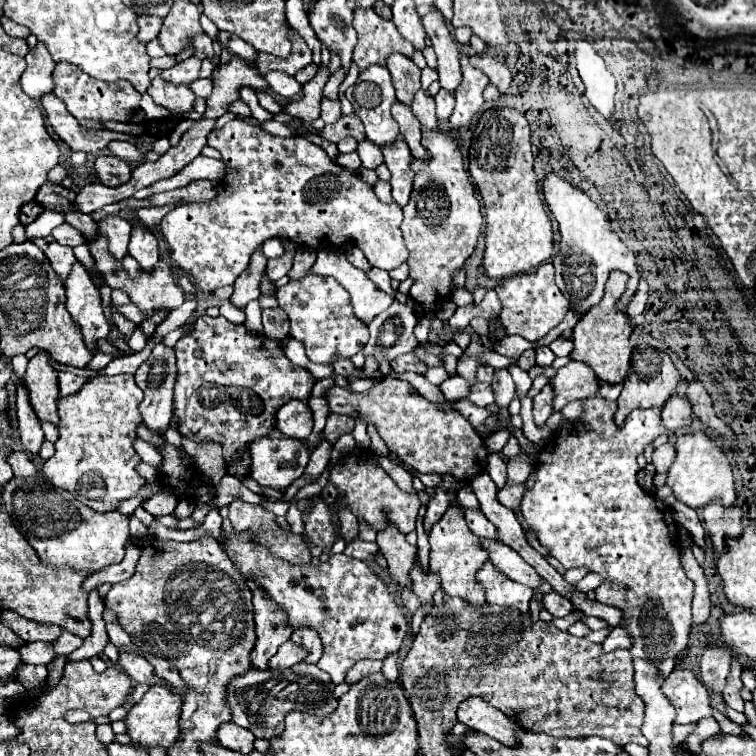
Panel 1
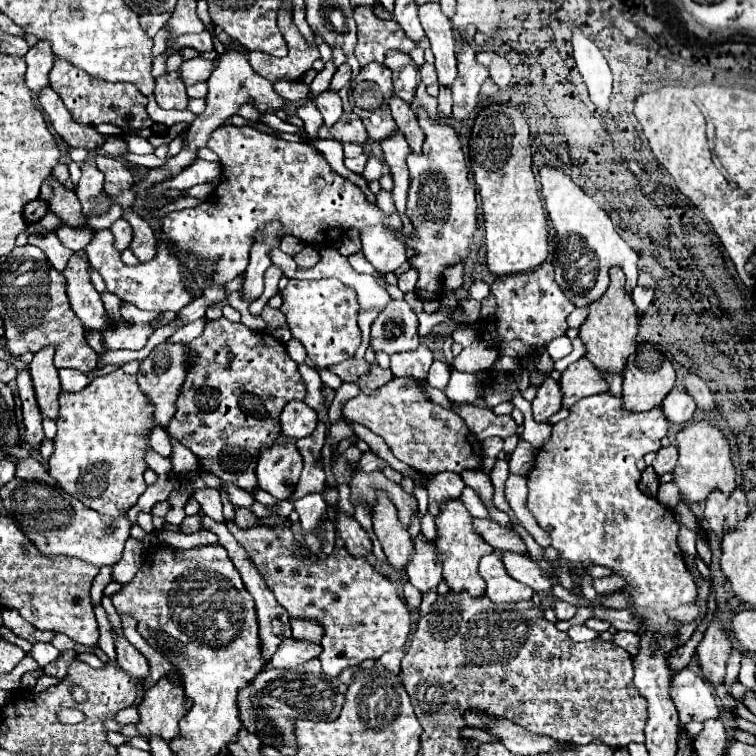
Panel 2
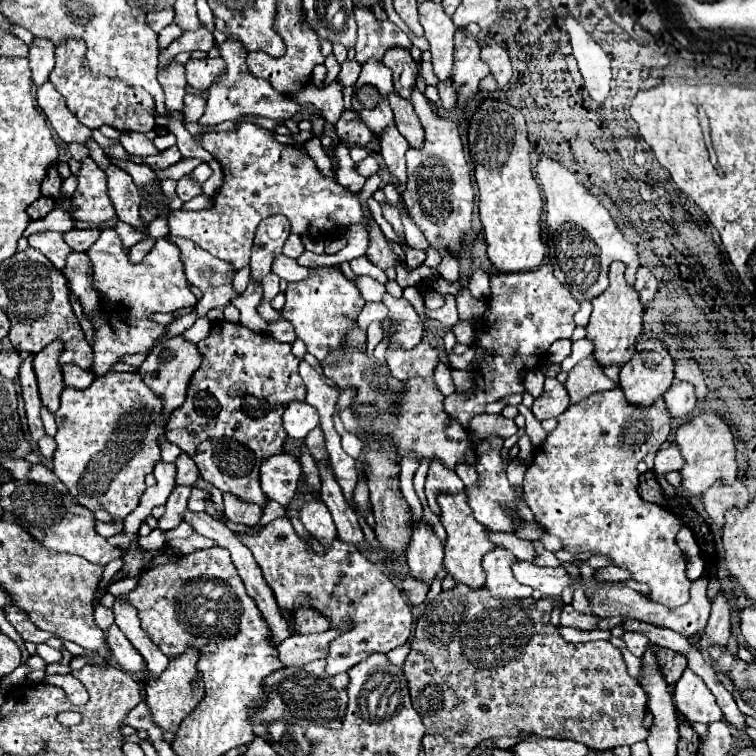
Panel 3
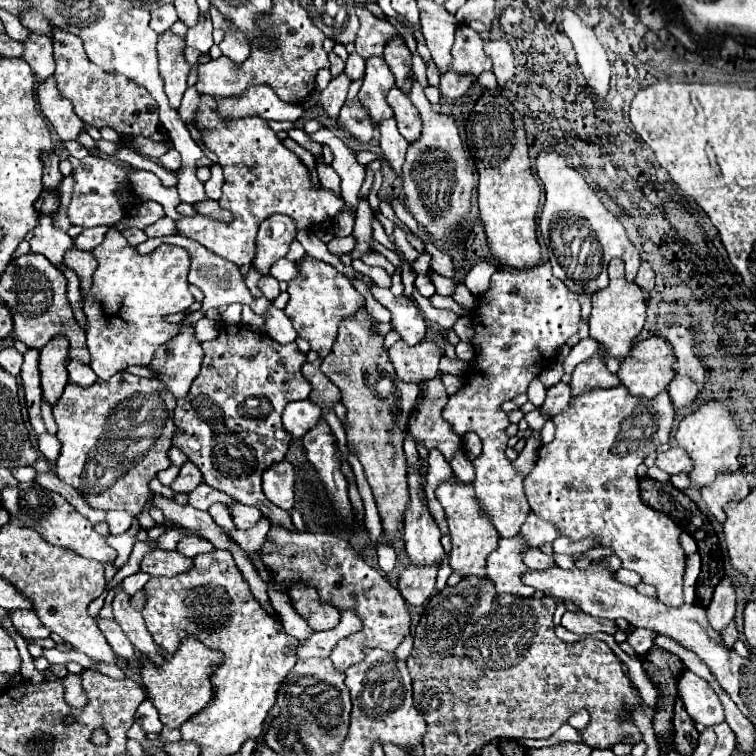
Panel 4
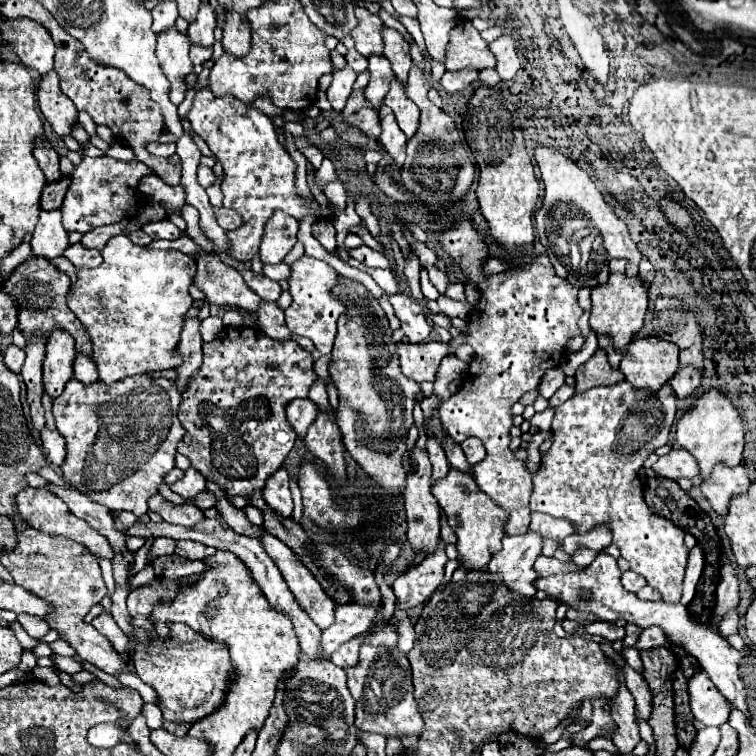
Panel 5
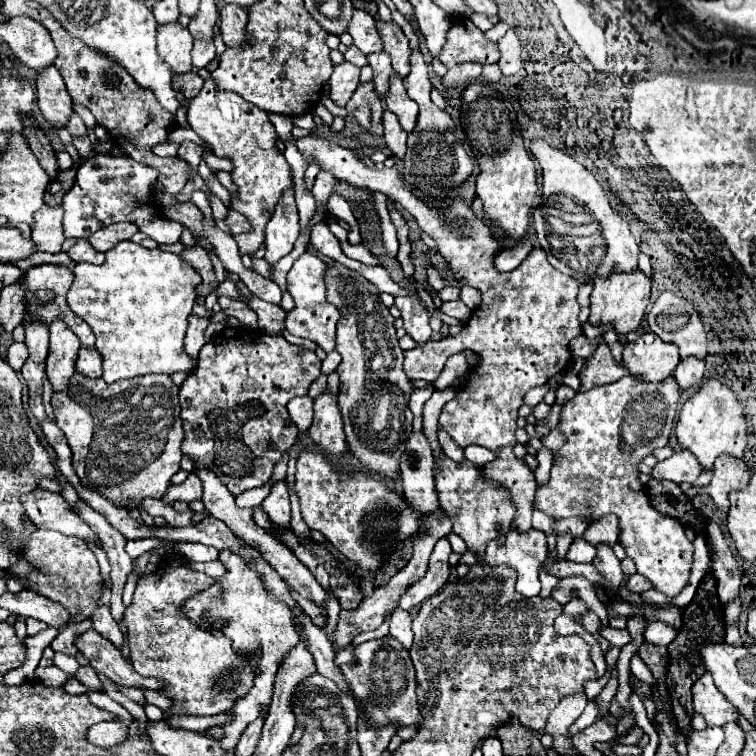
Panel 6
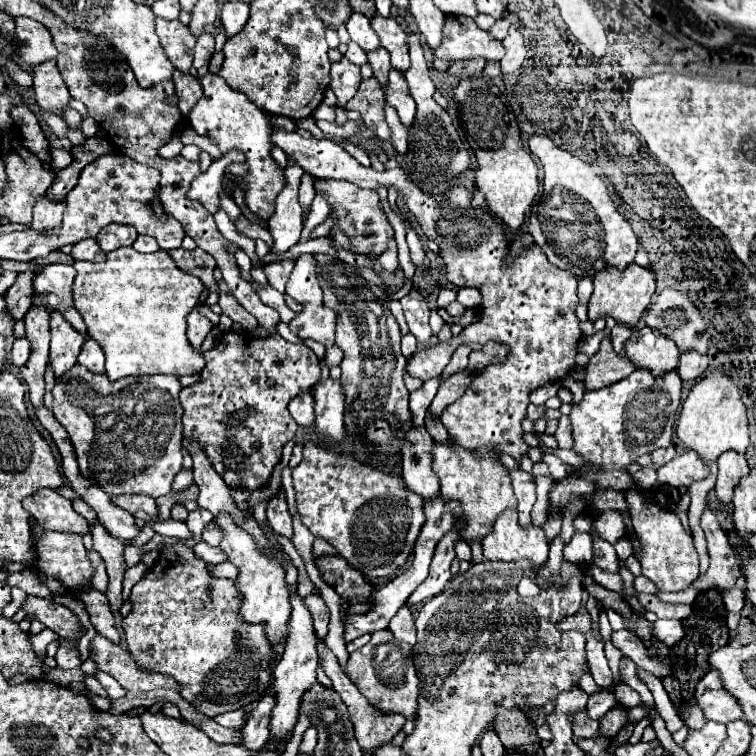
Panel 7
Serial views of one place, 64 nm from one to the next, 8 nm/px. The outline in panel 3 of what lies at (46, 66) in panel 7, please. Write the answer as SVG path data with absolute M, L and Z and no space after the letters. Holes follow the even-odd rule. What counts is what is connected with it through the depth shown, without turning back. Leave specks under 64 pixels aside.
M50 80L38 88L38 106L50 120L56 134L66 144L70 144L70 142L86 144L86 140L92 138L92 130L78 122L78 118L68 110L64 96L52 86Z

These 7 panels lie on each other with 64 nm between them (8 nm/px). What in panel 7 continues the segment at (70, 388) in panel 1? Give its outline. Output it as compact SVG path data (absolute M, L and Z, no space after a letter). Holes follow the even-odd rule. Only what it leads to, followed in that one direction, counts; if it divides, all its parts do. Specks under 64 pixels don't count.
M88 338L82 346L82 352L78 356L78 364L86 366L90 372L96 372L96 374L102 374L104 372L104 352L100 348L100 344L96 344L96 340Z

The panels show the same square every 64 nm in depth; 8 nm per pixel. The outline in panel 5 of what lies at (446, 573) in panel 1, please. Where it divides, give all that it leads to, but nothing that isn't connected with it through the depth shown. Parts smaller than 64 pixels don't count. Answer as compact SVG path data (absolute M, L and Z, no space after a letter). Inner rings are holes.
M450 466L448 474L434 482L432 486L434 496L438 498L440 508L448 516L450 528L458 536L458 552L460 552L460 564L466 570L484 570L488 560L492 558L492 552L498 552L502 548L504 538L504 524L508 522L508 512L492 502L490 496L480 492L474 476L470 472L462 472Z

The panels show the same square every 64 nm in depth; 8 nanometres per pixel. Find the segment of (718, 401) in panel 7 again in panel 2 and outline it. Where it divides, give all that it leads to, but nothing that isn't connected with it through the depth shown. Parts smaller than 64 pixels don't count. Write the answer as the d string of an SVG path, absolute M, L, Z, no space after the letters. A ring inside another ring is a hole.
M700 420L682 428L676 434L676 440L678 440L680 458L674 468L674 484L680 488L682 498L690 502L704 502L714 488L720 488L724 494L736 488L736 482L734 482L736 470L730 456L732 448L730 448L728 438L718 426L714 426L708 420Z

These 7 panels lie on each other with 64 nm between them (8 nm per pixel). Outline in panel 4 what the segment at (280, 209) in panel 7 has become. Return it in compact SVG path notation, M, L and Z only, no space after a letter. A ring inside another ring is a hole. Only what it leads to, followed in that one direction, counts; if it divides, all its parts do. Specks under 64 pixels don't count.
M274 214L262 222L258 230L258 252L254 266L260 274L268 274L268 268L288 254L288 248L296 236L296 224L286 214Z

